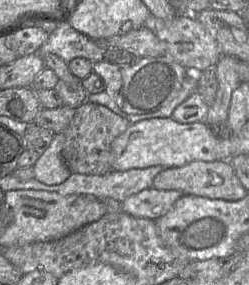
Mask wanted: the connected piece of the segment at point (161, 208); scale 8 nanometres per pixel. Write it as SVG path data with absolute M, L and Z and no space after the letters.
M145 189L122 202L123 212L156 221L166 215L183 194L177 190Z

